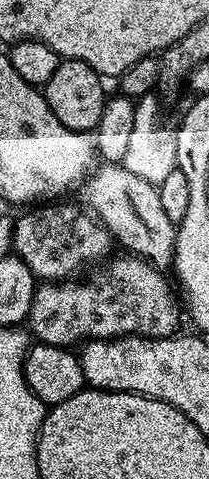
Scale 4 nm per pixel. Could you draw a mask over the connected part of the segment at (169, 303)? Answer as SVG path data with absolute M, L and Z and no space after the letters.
M133 253L121 254L115 254L105 265L91 270L90 279L43 282L34 293L28 320L29 334L37 342L67 349L91 339L120 339L123 335L163 339L175 334L182 315L178 312L180 299L172 283L170 288L169 281L162 276L165 274L153 263L147 263Z

